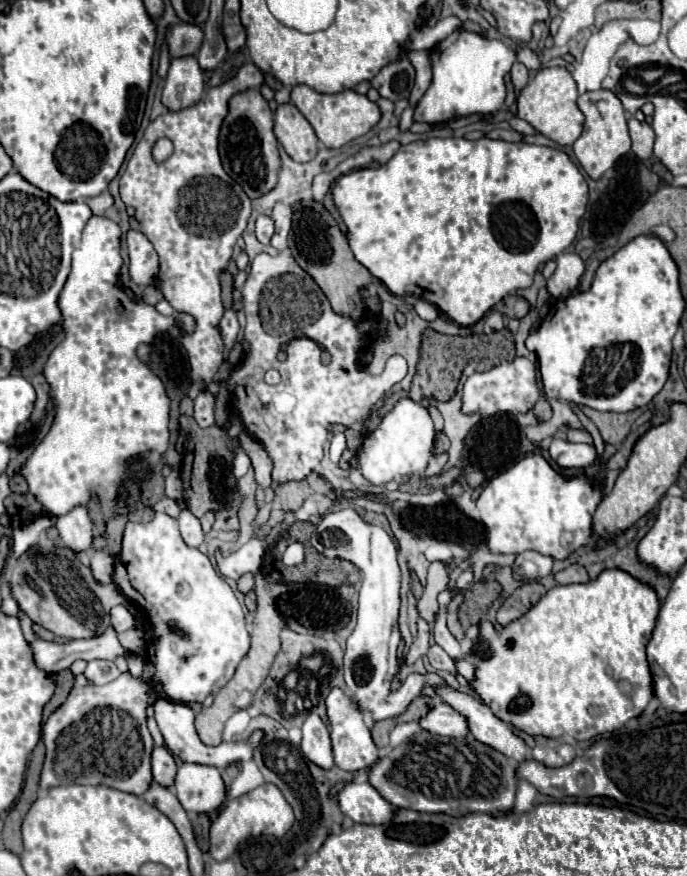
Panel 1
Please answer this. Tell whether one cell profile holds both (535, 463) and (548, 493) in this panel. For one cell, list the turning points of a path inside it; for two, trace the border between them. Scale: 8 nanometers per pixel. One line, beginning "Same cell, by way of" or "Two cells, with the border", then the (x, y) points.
Same cell, by way of (542, 476)

